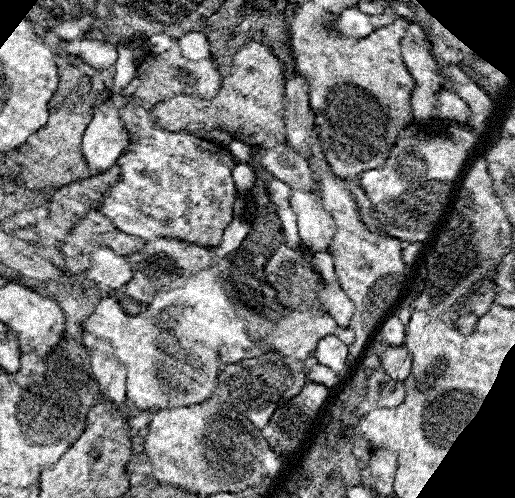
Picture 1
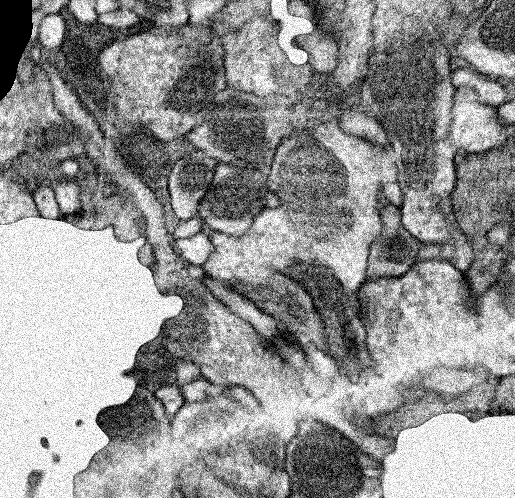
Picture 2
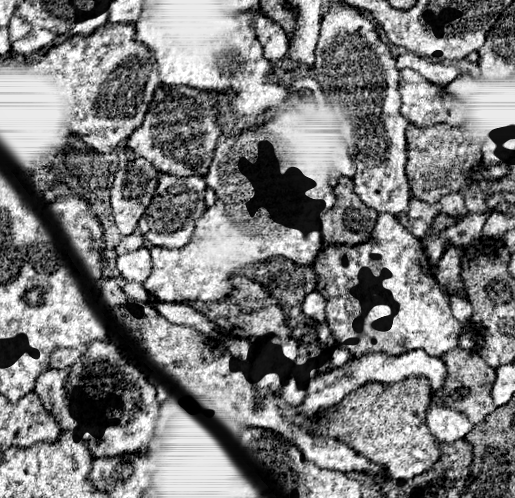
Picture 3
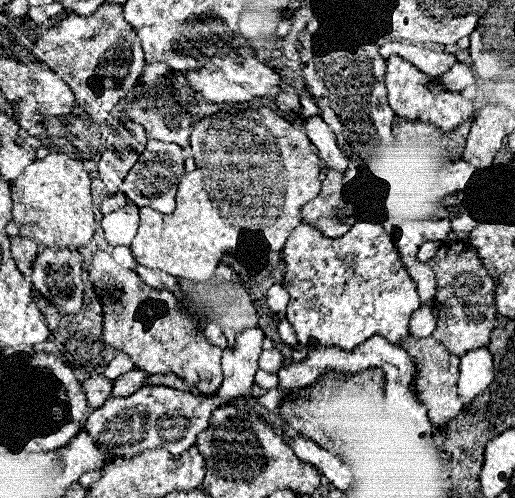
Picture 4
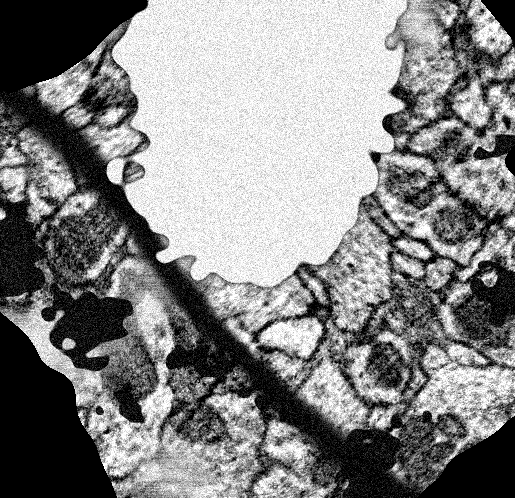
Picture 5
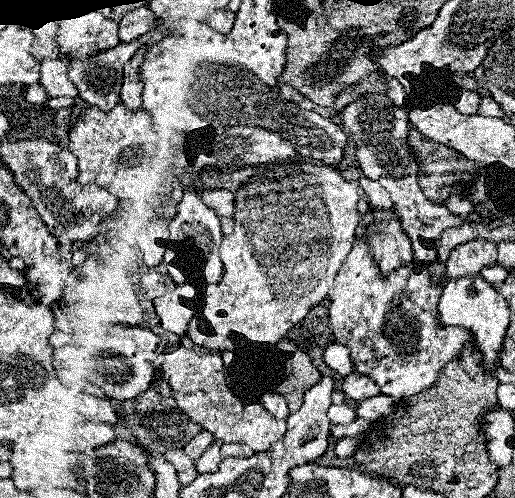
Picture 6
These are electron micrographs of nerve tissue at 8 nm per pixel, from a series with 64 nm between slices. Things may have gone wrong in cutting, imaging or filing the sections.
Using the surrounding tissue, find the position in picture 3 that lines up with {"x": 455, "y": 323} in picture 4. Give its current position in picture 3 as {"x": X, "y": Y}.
{"x": 493, "y": 338}

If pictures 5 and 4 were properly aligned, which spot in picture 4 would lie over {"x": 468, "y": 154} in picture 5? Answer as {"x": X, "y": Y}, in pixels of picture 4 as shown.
{"x": 166, "y": 475}

